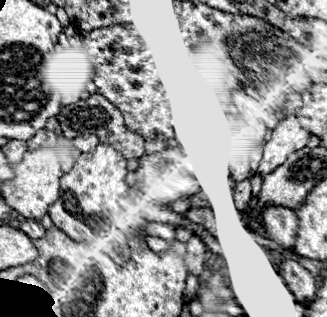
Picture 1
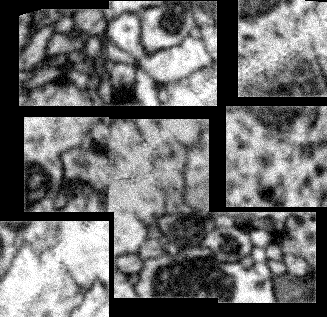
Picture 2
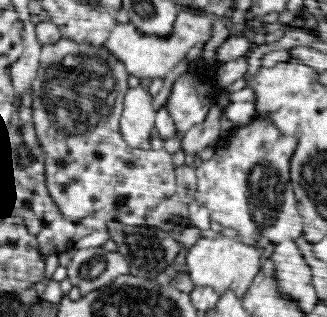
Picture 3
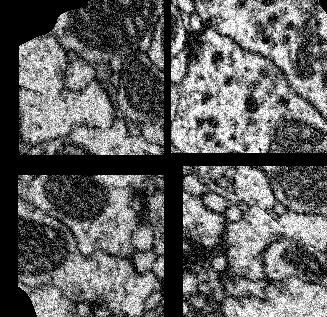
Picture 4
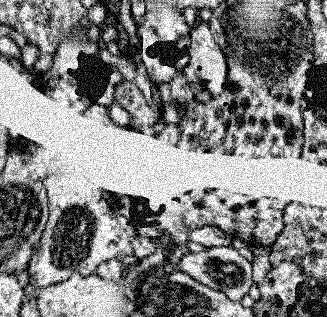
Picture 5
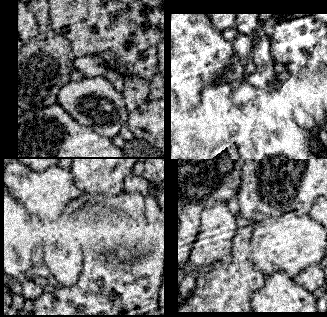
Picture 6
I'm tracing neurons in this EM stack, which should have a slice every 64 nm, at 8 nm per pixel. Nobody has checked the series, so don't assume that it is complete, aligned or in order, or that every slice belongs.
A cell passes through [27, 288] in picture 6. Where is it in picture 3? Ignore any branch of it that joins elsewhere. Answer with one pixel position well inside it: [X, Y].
[164, 125]

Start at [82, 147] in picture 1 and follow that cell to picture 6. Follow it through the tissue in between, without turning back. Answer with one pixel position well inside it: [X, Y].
[27, 26]

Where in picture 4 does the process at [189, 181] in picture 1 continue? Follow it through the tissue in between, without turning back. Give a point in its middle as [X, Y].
[196, 227]

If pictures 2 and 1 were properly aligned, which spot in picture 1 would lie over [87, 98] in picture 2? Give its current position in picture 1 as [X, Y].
[179, 266]

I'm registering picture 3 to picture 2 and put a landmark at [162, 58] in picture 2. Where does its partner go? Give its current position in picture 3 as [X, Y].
[156, 52]

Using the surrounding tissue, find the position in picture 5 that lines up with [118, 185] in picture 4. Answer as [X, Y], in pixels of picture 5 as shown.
[102, 221]

